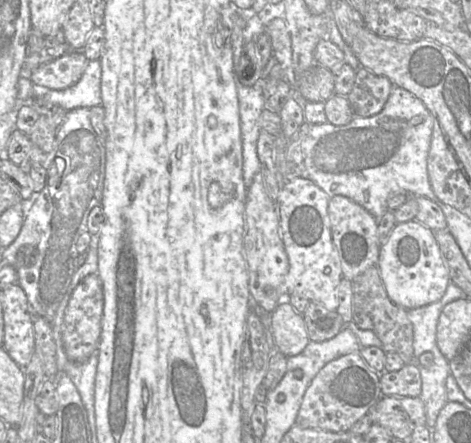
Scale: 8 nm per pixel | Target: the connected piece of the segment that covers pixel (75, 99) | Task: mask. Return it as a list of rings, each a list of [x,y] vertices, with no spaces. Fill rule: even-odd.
[[[99,59],[91,60],[76,84],[63,90],[37,87],[41,91],[38,98],[46,105],[65,111],[102,106],[101,78],[102,67]]]

